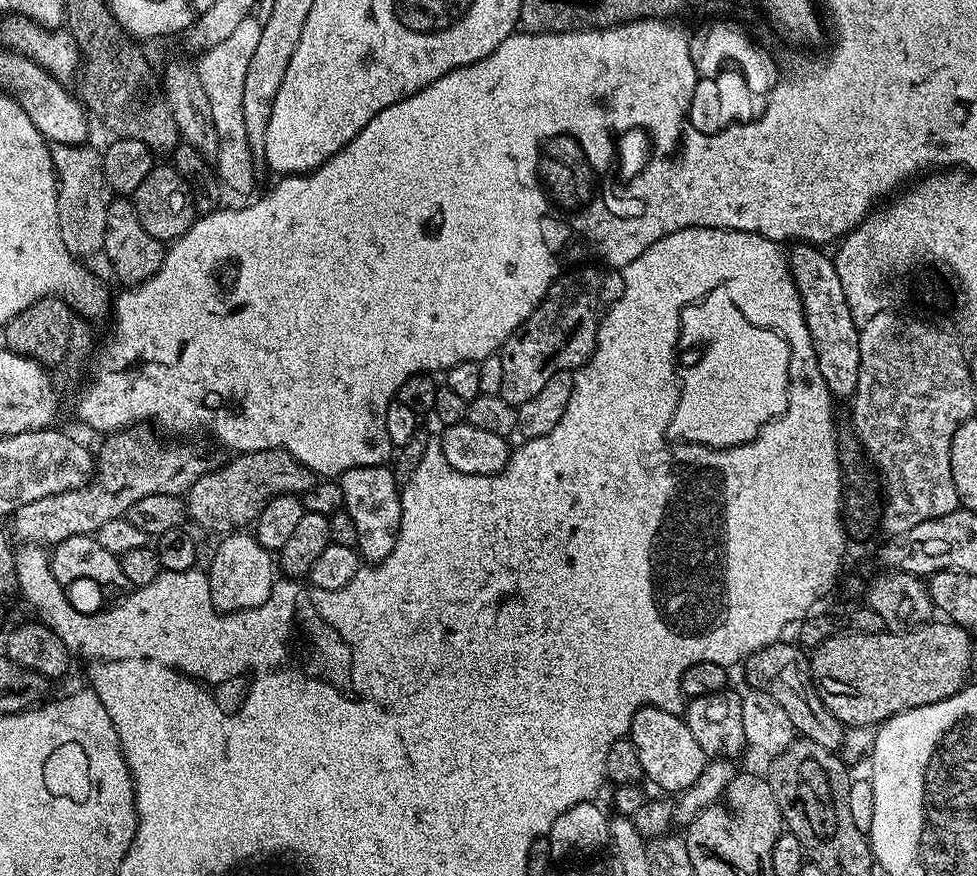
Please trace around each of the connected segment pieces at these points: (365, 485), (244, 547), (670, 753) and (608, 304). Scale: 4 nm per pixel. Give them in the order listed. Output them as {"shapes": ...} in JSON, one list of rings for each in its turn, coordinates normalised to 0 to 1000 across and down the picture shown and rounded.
{"shapes":[[[[392,530],[356,534],[346,545],[352,570],[351,583],[358,587],[362,595],[362,606],[366,608],[363,627],[369,640],[384,646],[396,637],[403,628],[409,608],[411,578],[409,576],[410,554],[405,553],[405,543],[400,533]]],[[[233,610],[226,616],[229,618],[221,626],[221,640],[211,648],[215,683],[225,696],[251,699],[257,694],[266,694],[278,677],[279,631],[267,623],[258,610]]],[[[655,808],[647,821],[645,844],[653,856],[660,887],[664,892],[667,889],[673,898],[681,900],[687,906],[695,906],[714,893],[723,864],[710,838],[706,838],[706,829],[699,816],[677,808]]],[[[610,304],[614,306],[594,306],[591,311],[574,314],[569,321],[563,325],[561,333],[553,341],[553,347],[546,356],[540,357],[539,363],[525,379],[520,382],[520,388],[516,392],[516,396],[512,398],[510,405],[514,413],[514,445],[512,453],[518,459],[522,459],[525,463],[531,463],[534,459],[542,459],[542,454],[547,454],[547,450],[551,450],[551,445],[555,445],[555,441],[559,441],[559,436],[563,436],[563,432],[568,425],[576,425],[578,422],[593,421],[606,406],[606,402],[610,398],[610,382],[614,376],[614,366],[618,363],[618,357],[629,347],[631,341],[639,334],[639,313],[638,309],[621,304]]]]}

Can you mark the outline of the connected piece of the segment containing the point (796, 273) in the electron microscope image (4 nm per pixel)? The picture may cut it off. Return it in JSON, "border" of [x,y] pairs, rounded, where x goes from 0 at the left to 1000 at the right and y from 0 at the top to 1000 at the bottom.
{"border":[[[815,276],[806,284],[807,312],[815,324],[819,337],[819,348],[829,377],[831,394],[837,409],[837,422],[853,453],[870,454],[878,441],[878,418],[880,417],[880,374],[870,358],[866,347],[866,336],[862,336],[862,322],[858,322],[856,304],[851,291],[836,280]]]}

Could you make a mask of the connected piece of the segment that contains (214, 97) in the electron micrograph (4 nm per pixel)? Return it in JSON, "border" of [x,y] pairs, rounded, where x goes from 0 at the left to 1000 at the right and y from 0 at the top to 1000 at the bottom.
{"border":[[[261,17],[253,18],[230,46],[223,53],[213,56],[204,65],[205,73],[200,74],[208,100],[211,102],[211,113],[215,116],[215,126],[219,130],[219,145],[223,148],[223,176],[219,179],[219,191],[222,202],[230,216],[243,219],[246,224],[257,225],[258,213],[262,210],[263,188],[258,182],[258,168],[252,158],[252,139],[248,135],[248,103],[252,103],[252,75],[256,75],[256,62],[264,54],[264,43],[268,43],[268,26]]]}

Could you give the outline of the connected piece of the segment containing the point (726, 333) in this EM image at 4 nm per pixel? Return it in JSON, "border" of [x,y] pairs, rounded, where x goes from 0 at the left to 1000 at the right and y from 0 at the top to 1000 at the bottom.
{"border":[[[729,332],[720,342],[705,349],[700,369],[696,372],[695,387],[704,398],[710,414],[700,426],[698,455],[686,470],[686,493],[689,499],[709,507],[724,507],[729,511],[749,511],[752,507],[770,502],[782,485],[800,473],[802,430],[809,413],[802,385],[792,377],[766,368],[759,354],[747,345],[745,333]]]}

